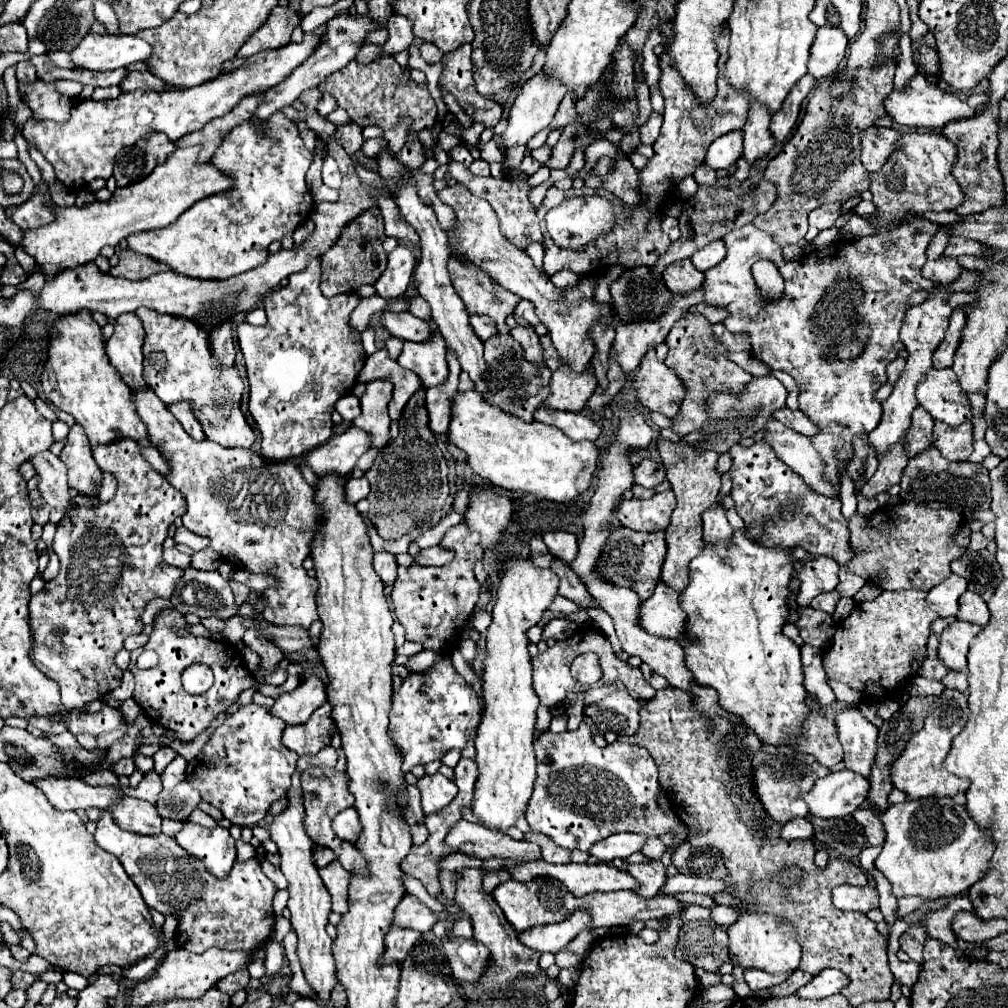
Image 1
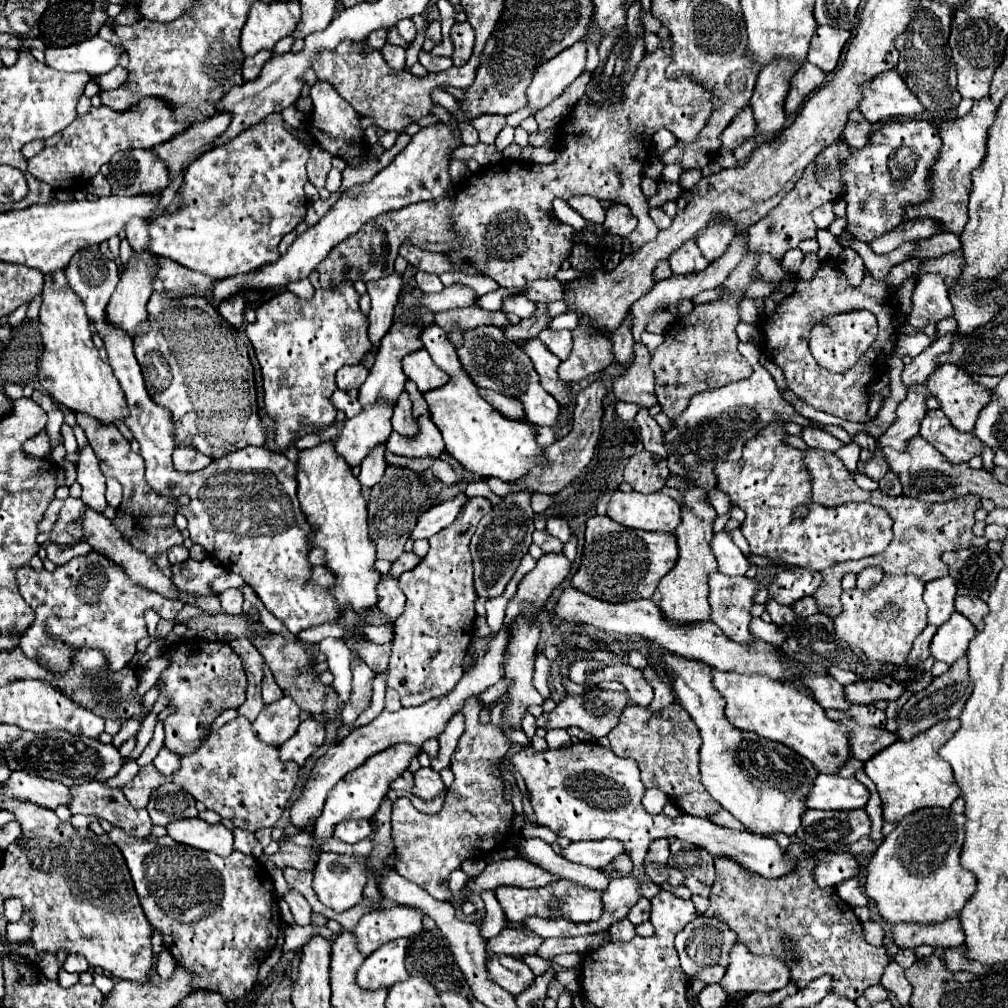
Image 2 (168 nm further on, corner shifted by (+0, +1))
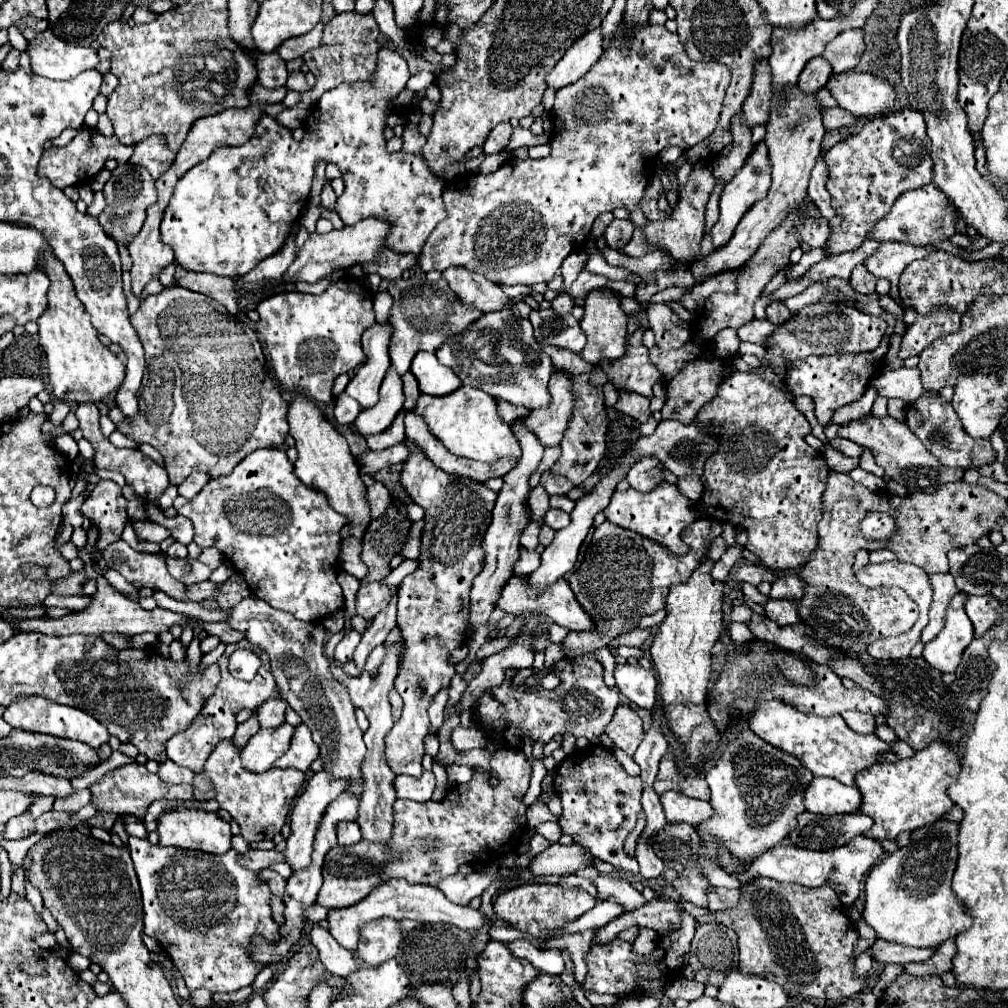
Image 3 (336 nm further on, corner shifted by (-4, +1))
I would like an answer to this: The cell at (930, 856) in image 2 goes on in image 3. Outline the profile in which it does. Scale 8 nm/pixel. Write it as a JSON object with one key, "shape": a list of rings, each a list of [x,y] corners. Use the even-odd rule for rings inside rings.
{"shape":[[[940,817],[932,825],[914,829],[910,845],[884,857],[870,871],[862,917],[878,933],[878,939],[908,947],[938,947],[974,923],[966,905],[950,887],[958,859],[958,831],[960,823]]]}

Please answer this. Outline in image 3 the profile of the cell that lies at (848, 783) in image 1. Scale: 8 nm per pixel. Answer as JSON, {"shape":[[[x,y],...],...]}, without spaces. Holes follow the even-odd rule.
{"shape":[[[814,777],[804,793],[806,811],[820,815],[856,813],[860,809],[862,795],[858,787],[848,787],[832,777]]]}

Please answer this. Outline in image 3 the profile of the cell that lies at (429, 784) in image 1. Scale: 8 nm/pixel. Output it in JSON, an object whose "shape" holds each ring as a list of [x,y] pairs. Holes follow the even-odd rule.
{"shape":[[[424,771],[422,777],[396,777],[394,787],[396,795],[400,799],[412,799],[412,801],[428,801],[432,797],[436,779],[432,771]]]}

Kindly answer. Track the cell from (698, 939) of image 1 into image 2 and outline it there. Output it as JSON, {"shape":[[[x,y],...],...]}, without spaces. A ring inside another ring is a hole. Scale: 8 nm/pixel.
{"shape":[[[698,915],[696,919],[692,919],[678,935],[676,935],[676,951],[680,955],[680,963],[682,963],[682,971],[690,977],[690,979],[700,979],[706,985],[718,983],[728,967],[728,955],[730,949],[736,943],[736,935],[734,931],[730,931],[728,925],[724,925],[718,919],[710,919],[704,915]]]}

